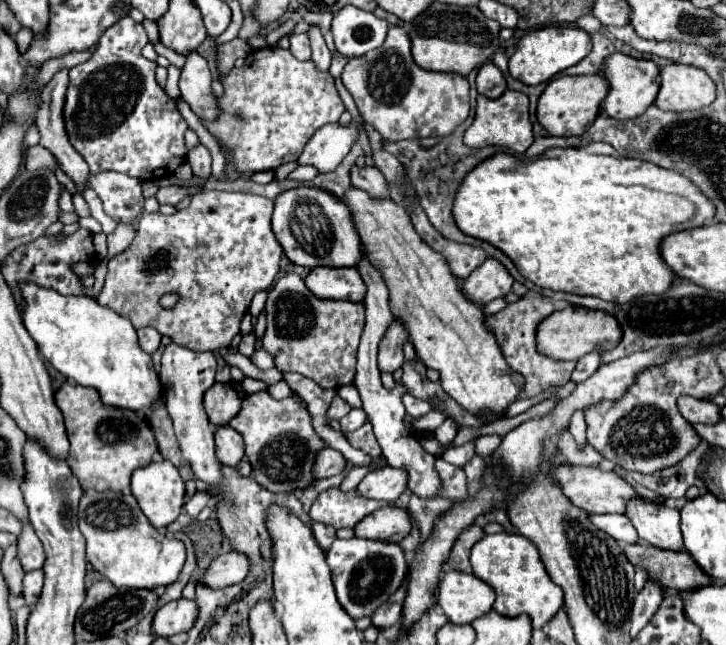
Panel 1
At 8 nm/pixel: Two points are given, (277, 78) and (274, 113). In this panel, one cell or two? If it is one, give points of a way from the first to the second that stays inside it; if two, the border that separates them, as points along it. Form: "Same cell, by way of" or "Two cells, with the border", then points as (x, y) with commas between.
Same cell, by way of (281, 98)

